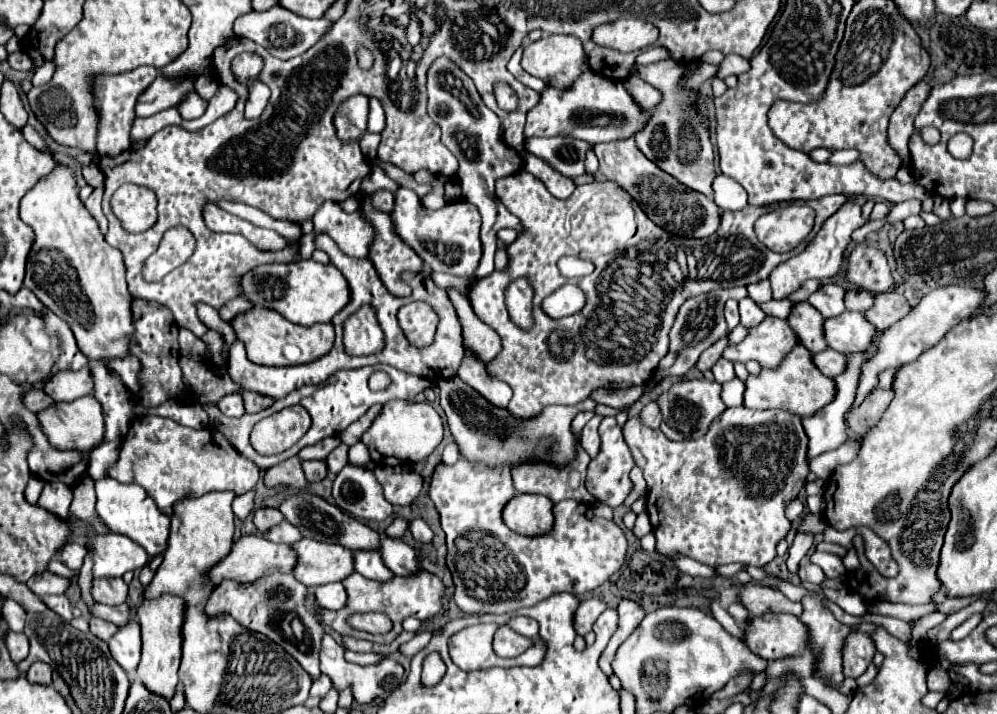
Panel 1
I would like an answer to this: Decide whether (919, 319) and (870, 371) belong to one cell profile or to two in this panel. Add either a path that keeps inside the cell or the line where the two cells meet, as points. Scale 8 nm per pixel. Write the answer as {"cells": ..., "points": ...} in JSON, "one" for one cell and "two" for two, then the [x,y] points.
{"cells":"one","points":[[895,345]]}

